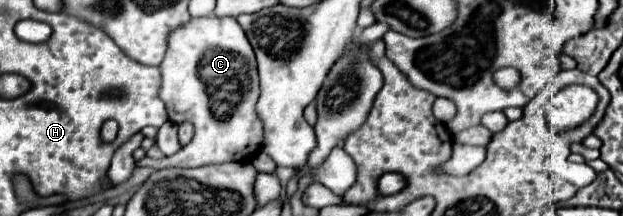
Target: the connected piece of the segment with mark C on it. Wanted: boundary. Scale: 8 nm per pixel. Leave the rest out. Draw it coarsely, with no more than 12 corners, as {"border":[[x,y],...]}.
{"border":[[233,17],[169,37],[159,95],[195,135],[155,171],[253,159],[257,61]]}

